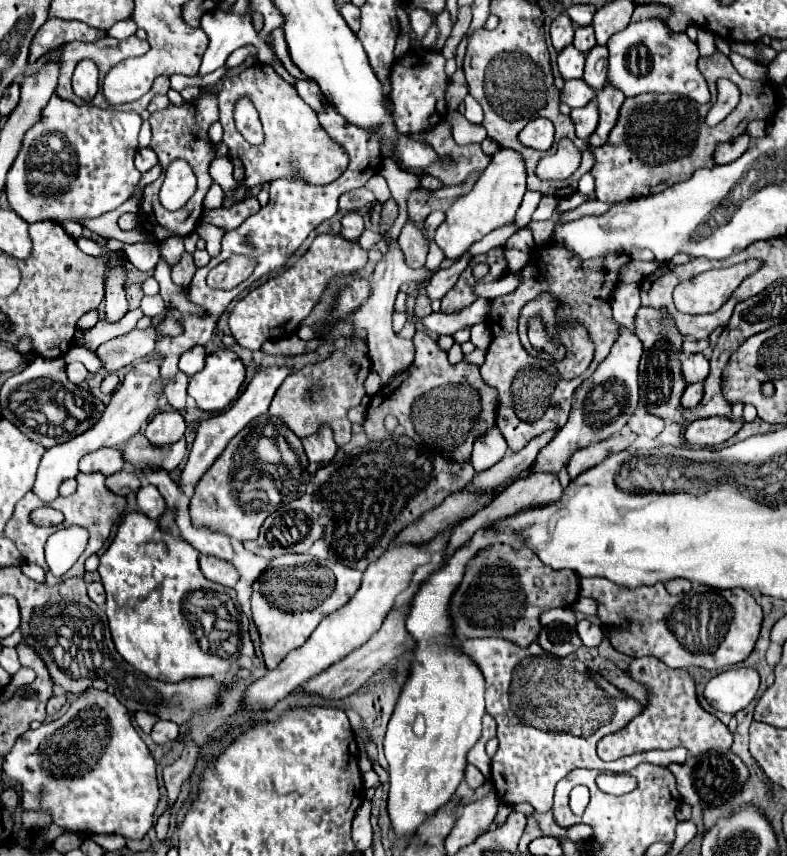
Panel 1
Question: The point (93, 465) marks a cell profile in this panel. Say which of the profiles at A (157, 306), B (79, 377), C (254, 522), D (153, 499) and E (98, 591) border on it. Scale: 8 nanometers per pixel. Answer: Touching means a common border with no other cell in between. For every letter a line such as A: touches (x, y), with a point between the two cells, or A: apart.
A: apart
B: apart
C: apart
D: apart
E: apart

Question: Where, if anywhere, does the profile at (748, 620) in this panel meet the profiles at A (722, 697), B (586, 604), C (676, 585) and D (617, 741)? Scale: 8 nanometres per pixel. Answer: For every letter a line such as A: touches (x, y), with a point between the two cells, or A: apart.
A: touches (727, 666)
B: touches (592, 599)
C: touches (679, 593)
D: touches (660, 661)

